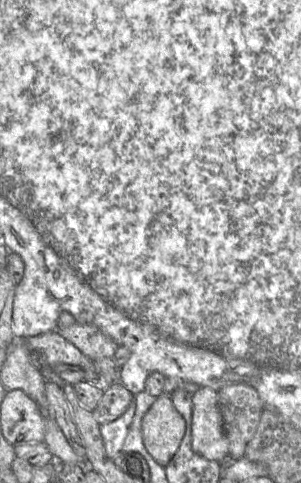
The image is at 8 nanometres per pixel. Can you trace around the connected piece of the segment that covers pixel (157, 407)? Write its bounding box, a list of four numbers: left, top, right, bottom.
[142,394,185,466]

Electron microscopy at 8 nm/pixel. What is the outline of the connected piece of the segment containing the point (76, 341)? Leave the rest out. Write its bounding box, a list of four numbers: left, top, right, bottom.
[56,322,119,362]

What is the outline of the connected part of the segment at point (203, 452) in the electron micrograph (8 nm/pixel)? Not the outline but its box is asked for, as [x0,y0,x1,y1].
[192,387,229,462]

